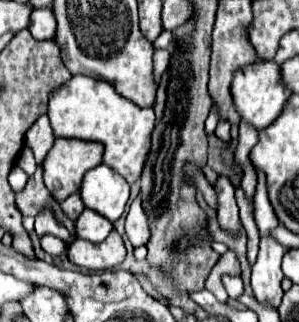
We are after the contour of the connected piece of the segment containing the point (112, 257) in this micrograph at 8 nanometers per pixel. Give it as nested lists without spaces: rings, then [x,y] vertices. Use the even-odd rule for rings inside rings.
[[[117,230],[109,234],[109,238],[101,244],[91,244],[89,240],[75,238],[67,248],[67,258],[75,266],[87,270],[105,270],[119,266],[125,260],[125,246]]]

